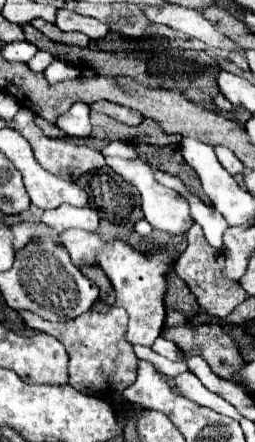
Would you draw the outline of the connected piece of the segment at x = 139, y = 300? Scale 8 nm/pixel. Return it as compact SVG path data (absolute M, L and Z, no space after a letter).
M119 240L107 242L105 250L101 252L99 266L103 268L103 272L107 274L107 278L111 280L111 284L115 288L115 294L117 294L115 304L125 308L129 314L129 328L125 334L125 340L129 344L151 346L163 330L163 322L165 322L165 304L163 304L165 272L167 272L167 264L171 262L171 258L173 256L169 250L157 252L153 256L145 256L145 254L133 250L129 244L119 242Z

